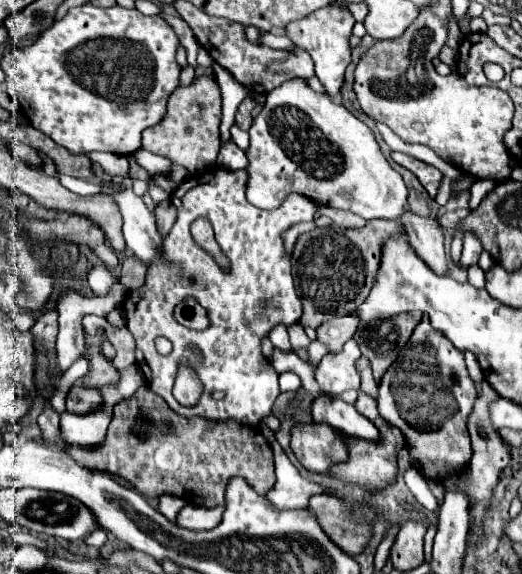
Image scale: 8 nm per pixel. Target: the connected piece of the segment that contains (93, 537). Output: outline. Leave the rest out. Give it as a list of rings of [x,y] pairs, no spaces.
[[[95,529],[91,535],[87,535],[85,539],[85,545],[89,545],[89,547],[101,547],[101,545],[105,545],[105,541],[107,541],[107,533],[103,531],[103,529]]]

